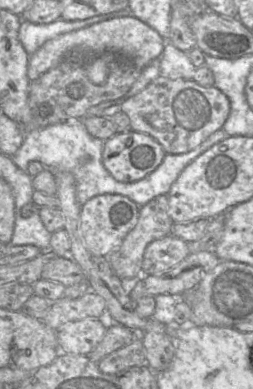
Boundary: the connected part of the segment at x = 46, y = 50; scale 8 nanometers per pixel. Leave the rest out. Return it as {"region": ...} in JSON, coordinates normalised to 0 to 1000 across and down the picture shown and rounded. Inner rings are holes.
{"region":[[[458,44],[360,67],[241,87],[178,108],[115,147],[107,193],[119,208],[154,201],[245,157],[292,149],[324,159],[352,206],[407,216],[435,185],[435,162],[470,144],[514,152],[565,177],[644,134],[656,103],[605,72],[538,44]]]}

